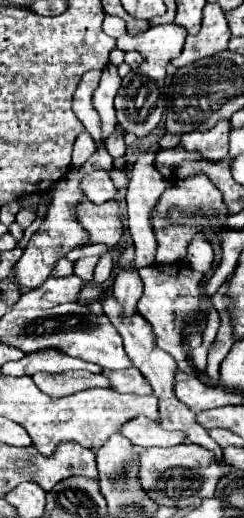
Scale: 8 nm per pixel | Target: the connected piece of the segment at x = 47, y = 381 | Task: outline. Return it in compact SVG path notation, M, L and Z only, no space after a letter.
M65 371L59 375L35 373L33 381L49 397L73 395L77 391L91 389L91 387L109 387L109 381L103 375L95 375L89 371Z

